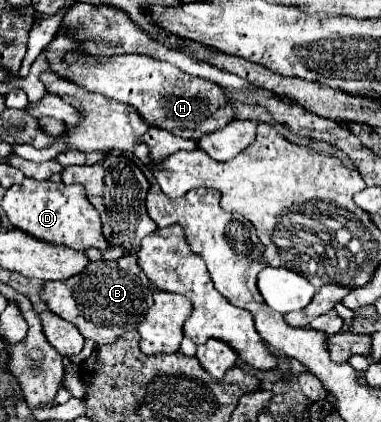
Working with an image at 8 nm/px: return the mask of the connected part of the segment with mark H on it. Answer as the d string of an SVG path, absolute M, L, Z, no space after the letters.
M54 37L46 45L46 61L52 73L62 79L76 83L84 91L94 91L106 95L114 101L132 105L148 123L166 129L182 139L198 139L198 135L206 135L216 131L218 127L228 125L232 117L232 109L224 95L220 95L220 85L184 75L178 67L170 63L156 61L144 55L116 55L116 57L92 57L86 55L76 63L66 63L66 53L76 51L76 47L66 37Z

